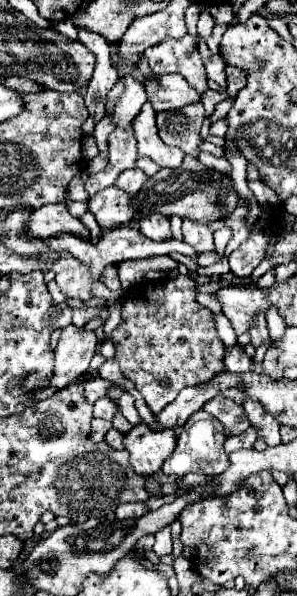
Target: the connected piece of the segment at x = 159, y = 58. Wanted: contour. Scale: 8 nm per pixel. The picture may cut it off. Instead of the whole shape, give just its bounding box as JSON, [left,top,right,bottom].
[143,35,209,95]

